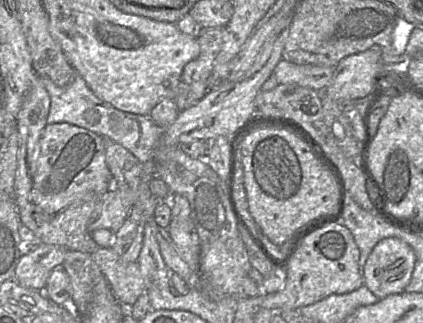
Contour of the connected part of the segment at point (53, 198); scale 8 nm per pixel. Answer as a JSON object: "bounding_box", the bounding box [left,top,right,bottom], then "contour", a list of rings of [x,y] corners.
{"bounding_box":[30,123,112,215],"contour":[[[68,123],[45,126],[30,192],[30,201],[34,205],[55,215],[82,199],[100,199],[112,186],[103,137]]]}

